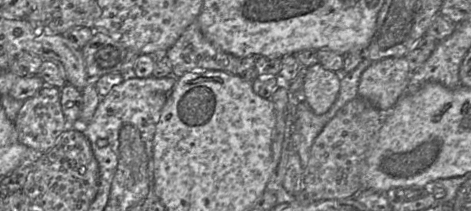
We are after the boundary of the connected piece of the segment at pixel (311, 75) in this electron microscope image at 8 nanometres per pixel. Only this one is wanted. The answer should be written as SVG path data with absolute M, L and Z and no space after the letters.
M319 62L305 69L302 96L316 114L326 113L336 101L341 73L325 69Z

